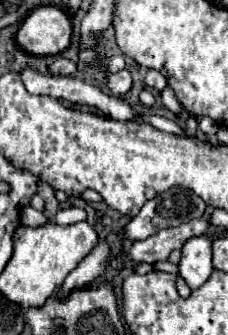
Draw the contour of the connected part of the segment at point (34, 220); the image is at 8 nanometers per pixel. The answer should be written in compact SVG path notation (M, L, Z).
M28 206L28 208L22 208L20 220L22 220L24 226L30 226L30 228L38 228L38 226L44 226L44 224L48 222L42 212L38 212L38 210L30 208L30 206Z

